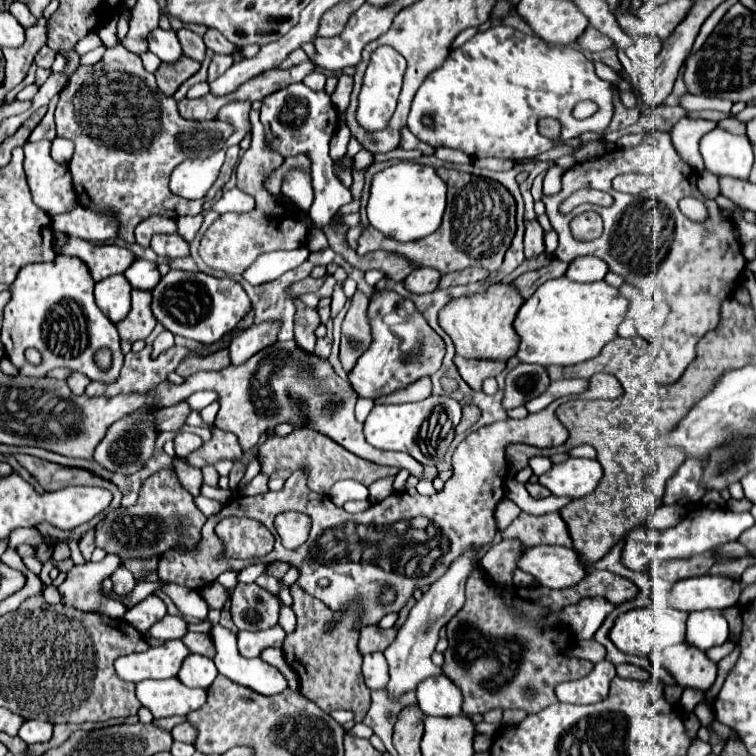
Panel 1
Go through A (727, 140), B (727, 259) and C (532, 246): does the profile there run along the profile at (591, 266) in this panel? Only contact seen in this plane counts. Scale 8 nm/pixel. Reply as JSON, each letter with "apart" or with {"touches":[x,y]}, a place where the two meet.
{"A":"apart","B":{"touches":[594,256]},"C":"apart"}

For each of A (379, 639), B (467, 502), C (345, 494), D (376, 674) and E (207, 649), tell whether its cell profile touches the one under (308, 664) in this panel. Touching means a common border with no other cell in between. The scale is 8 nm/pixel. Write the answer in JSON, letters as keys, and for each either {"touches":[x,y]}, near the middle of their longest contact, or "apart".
{"A":{"touches":[356,644]},"B":{"touches":[318,600]},"C":"apart","D":{"touches":[363,676]},"E":"apart"}

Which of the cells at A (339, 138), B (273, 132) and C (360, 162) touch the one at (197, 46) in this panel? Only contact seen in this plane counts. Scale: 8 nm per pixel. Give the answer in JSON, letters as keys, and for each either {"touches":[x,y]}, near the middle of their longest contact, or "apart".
{"A":"apart","B":"apart","C":"apart"}

